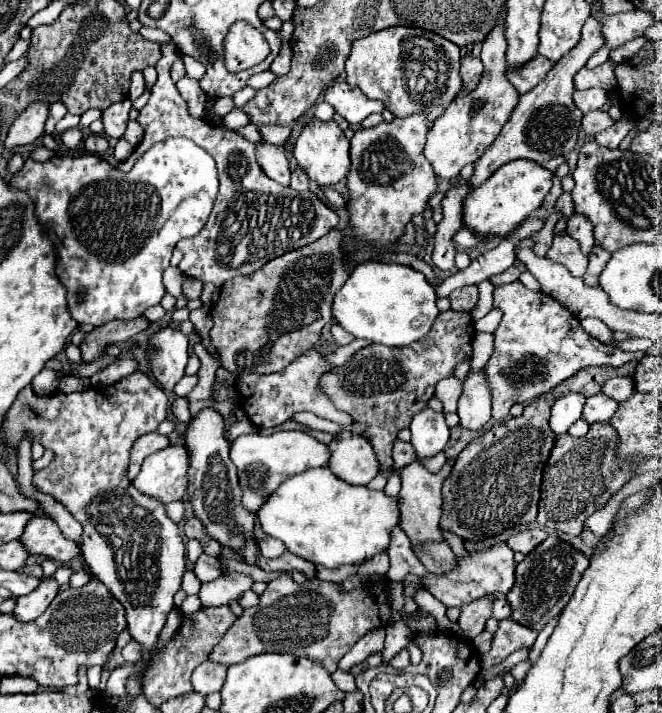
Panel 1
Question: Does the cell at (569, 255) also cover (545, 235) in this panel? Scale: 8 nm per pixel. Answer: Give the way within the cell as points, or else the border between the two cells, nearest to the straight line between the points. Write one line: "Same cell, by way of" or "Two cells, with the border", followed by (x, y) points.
Two cells, with the border (545, 257), (545, 255), (547, 255), (547, 251), (549, 251), (549, 249), (551, 248), (551, 245), (553, 245), (553, 239), (556, 236)

